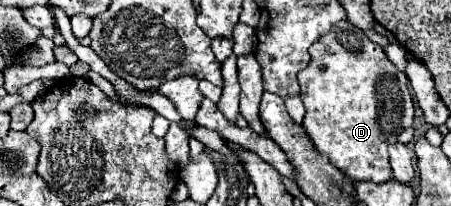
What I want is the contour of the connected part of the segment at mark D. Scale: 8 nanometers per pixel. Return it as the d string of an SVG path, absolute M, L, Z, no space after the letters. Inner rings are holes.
M348 20L336 22L330 34L324 34L314 46L310 46L310 64L302 72L298 72L300 82L300 98L306 106L306 116L302 126L312 138L318 152L326 154L334 166L338 166L344 174L348 174L354 182L372 180L376 184L392 178L390 162L388 162L388 146L396 142L398 134L412 126L414 120L414 104L408 90L408 78L400 72L384 54L384 50L370 42L366 34L352 26Z

